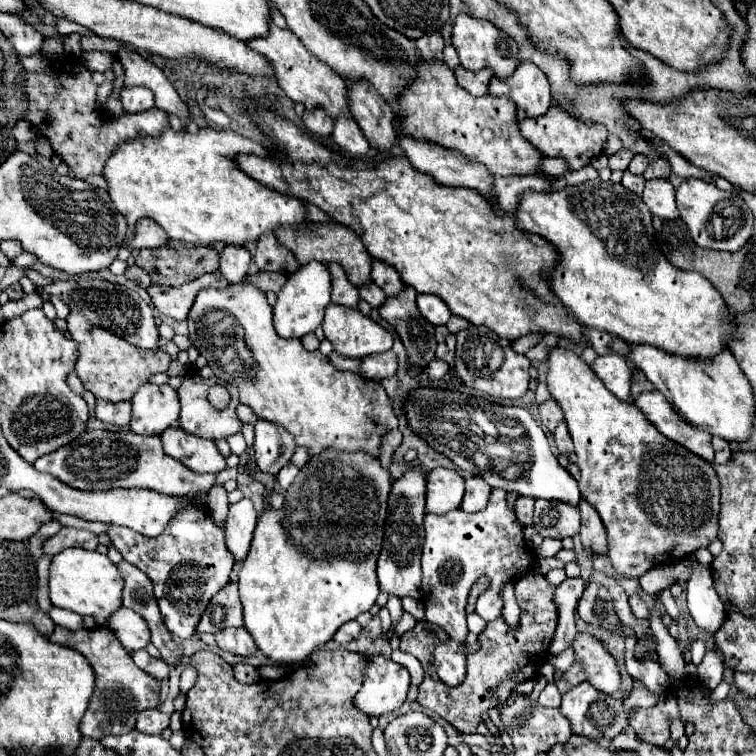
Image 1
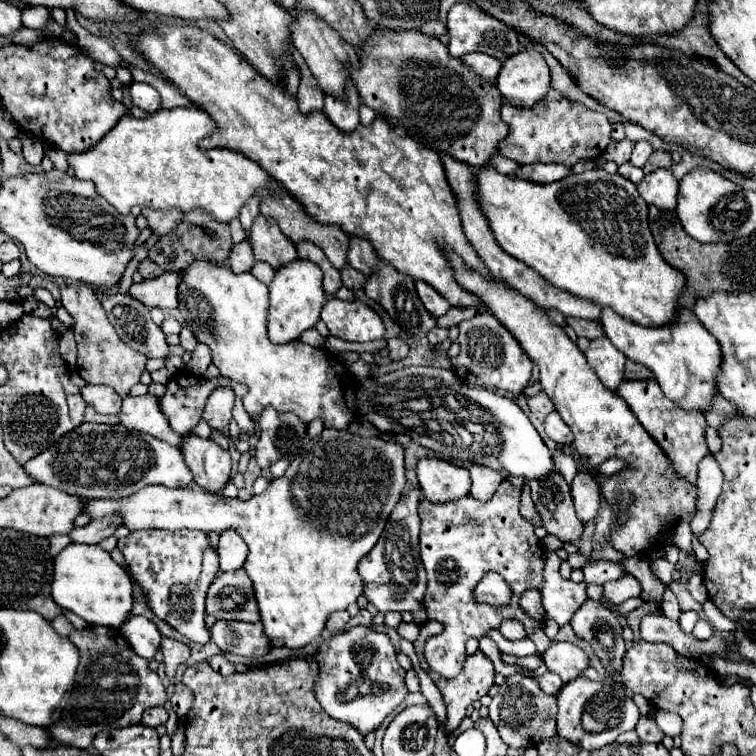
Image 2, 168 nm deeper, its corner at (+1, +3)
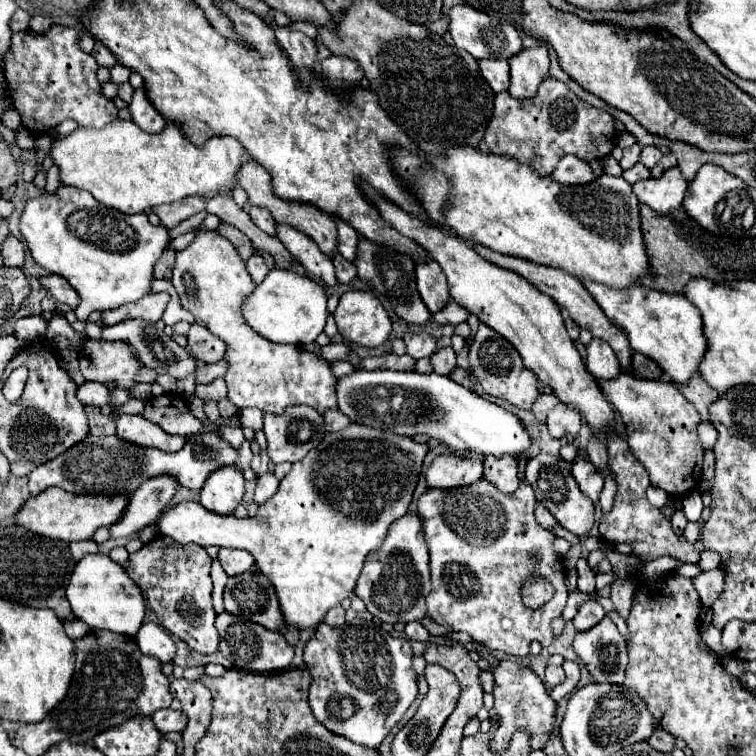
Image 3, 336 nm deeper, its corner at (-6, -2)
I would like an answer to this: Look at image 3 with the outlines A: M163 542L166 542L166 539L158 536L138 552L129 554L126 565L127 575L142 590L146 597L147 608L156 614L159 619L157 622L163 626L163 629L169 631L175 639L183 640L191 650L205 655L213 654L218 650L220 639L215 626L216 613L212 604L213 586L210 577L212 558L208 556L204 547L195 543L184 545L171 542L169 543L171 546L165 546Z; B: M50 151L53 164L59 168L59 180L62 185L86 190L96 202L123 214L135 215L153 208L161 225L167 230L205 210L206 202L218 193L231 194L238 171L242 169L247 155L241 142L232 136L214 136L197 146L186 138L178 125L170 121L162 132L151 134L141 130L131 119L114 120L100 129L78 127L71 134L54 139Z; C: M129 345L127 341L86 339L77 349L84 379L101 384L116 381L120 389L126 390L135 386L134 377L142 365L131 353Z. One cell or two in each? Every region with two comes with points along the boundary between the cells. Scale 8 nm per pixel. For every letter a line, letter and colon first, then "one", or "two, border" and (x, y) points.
A: one
B: two, border (208, 199), (202, 196), (187, 196), (174, 202), (156, 205), (153, 208)
C: one

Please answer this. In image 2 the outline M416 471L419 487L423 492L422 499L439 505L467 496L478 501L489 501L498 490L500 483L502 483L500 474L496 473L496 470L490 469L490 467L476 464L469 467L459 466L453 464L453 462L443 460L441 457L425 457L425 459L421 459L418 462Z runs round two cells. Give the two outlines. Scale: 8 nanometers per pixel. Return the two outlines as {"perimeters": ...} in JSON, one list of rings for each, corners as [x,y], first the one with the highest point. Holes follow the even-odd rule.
{"perimeters":[[[[425,457],[416,467],[422,499],[445,504],[469,496],[471,477],[469,468],[439,457]]],[[[471,465],[469,468],[469,475],[471,477],[471,488],[469,496],[478,501],[489,501],[498,490],[502,477],[496,470],[483,465]]]]}

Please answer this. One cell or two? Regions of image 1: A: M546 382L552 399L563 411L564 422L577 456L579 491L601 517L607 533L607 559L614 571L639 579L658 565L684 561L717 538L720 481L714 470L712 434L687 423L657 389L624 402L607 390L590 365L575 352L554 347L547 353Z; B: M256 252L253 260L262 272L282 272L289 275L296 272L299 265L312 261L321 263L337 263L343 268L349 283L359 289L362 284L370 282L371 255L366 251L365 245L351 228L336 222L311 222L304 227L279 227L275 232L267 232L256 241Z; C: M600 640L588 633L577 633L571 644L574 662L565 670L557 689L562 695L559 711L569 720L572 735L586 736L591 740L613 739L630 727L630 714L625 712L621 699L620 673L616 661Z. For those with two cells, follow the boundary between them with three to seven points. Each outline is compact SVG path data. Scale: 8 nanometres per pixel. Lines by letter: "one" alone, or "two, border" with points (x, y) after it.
A: two, border (632, 400), (644, 417), (668, 439), (712, 463)
B: two, border (274, 232), (276, 238), (292, 253), (300, 264)
C: two, border (619, 694), (610, 694), (602, 691), (590, 681), (585, 680), (574, 685), (562, 695)

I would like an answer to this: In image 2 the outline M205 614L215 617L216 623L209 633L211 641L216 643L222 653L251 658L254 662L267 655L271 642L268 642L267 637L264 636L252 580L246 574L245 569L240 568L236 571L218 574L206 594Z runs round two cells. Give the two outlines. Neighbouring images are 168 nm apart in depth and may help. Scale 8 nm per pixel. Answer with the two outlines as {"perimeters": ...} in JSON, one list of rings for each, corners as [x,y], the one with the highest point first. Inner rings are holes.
{"perimeters":[[[[245,569],[221,572],[210,584],[205,599],[205,614],[215,617],[215,620],[243,621],[248,623],[260,622],[260,614],[257,601],[254,597],[252,580],[246,574]]],[[[216,620],[209,633],[222,653],[251,658],[254,662],[267,655],[271,648],[261,622]]]]}

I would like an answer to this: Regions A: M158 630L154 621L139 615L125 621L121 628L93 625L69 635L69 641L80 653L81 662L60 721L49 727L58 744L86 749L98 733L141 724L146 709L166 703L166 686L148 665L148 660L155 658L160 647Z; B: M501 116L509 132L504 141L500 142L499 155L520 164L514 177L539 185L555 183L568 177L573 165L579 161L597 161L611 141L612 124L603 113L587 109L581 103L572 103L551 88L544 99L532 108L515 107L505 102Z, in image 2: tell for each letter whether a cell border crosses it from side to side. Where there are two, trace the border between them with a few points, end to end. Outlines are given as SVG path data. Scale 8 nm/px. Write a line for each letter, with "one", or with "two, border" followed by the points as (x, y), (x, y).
A: two, border (119, 628), (118, 630), (129, 646), (139, 656), (147, 660)
B: two, border (520, 165), (531, 162), (558, 162), (570, 168)

